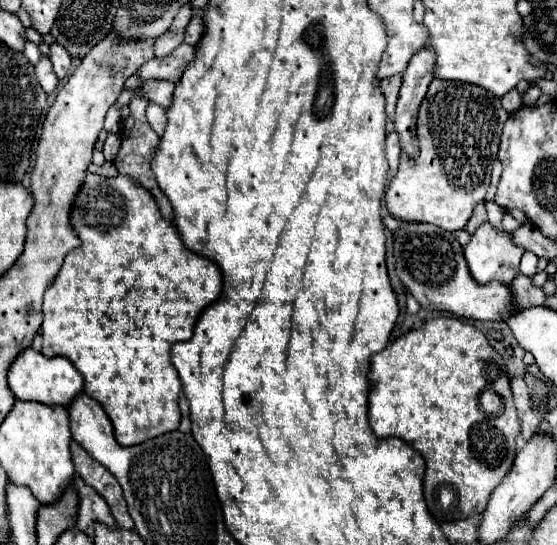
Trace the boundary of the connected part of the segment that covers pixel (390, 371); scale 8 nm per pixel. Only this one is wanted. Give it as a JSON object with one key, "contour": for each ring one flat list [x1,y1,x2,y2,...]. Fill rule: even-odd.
{"contour":[[439,316,439,318,427,320,421,328,409,330,407,334,397,338,393,344,389,344,385,350,381,350,381,352,371,356,371,366,369,366,369,424,371,424,373,432,379,438,395,436,395,438,403,440,405,444,409,444,411,448,415,448,425,458,425,462,427,462,427,470,425,470,425,500,427,500,427,506,431,508,429,512,433,514,433,518,437,522,451,522,451,520,469,518,473,514,481,514,485,510,487,502,489,502,491,492,499,486,503,476,509,472,509,468,513,464,513,458,515,458,515,440,519,436,519,420,517,420,517,412,515,412,515,406,513,406,513,394,511,394,511,388,509,388,509,378,507,378,507,374,503,370,499,370,499,376,491,380,489,374,487,374,487,364,495,364,495,366,501,368,503,360,489,346,489,342,483,336,483,332,477,330,475,326,471,326,471,324,463,324,461,320,447,318,447,316],[485,388,493,388,503,400,503,406,501,406,501,410,497,414,485,414,485,410,481,408,479,396,481,396,481,392]]}

